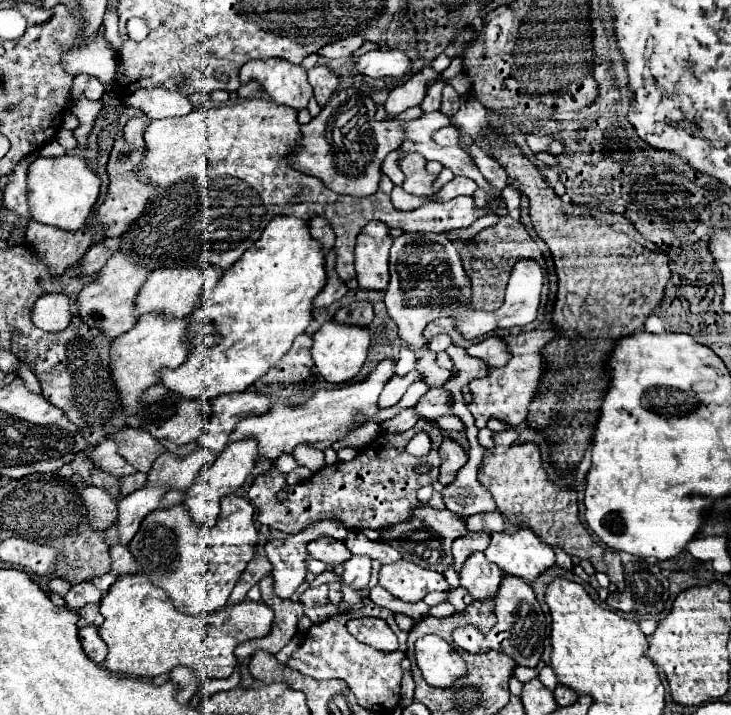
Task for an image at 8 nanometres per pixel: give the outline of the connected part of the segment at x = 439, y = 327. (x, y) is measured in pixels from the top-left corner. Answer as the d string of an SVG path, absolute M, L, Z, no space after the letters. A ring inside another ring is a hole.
M440 318L440 320L434 320L432 324L428 324L426 330L424 330L424 336L426 336L426 338L432 338L434 334L448 334L448 336L452 336L452 340L454 340L454 338L456 338L456 332L454 332L452 320Z

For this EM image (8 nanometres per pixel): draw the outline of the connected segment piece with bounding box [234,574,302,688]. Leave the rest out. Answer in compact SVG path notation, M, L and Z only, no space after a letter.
M272 574L262 578L258 586L260 586L260 592L262 592L262 602L274 610L274 622L268 636L260 638L260 640L244 642L234 650L234 656L238 658L238 664L240 664L240 674L242 674L240 686L242 688L248 688L248 686L254 684L254 678L248 672L248 662L250 662L252 654L256 650L266 650L270 654L276 654L280 648L284 648L292 640L292 636L296 634L298 616L302 614L302 604L300 602L282 600L274 594Z

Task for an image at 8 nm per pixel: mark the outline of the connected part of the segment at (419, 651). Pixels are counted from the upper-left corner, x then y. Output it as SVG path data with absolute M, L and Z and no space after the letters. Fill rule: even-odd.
M426 636L426 638L420 638L416 642L416 656L418 656L418 668L424 676L424 680L432 686L432 688L452 688L456 684L458 678L466 676L466 662L462 660L460 652L450 646L444 638L440 636Z

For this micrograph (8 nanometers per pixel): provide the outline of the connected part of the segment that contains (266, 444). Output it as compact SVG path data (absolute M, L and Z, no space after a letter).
M384 360L374 368L370 378L364 382L348 384L348 386L332 388L332 390L318 390L304 404L274 402L266 414L242 418L236 424L234 432L230 434L228 442L232 444L232 442L244 440L244 438L254 438L258 442L258 456L266 458L270 462L276 462L278 456L282 456L282 454L292 454L298 444L310 444L318 450L326 450L328 446L332 446L336 440L340 440L342 436L346 436L350 432L350 422L356 412L364 412L368 416L368 420L372 420L372 416L376 412L380 412L380 408L376 406L376 400L384 388L384 384L392 378L392 374L394 374L394 362Z

